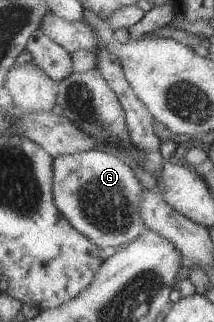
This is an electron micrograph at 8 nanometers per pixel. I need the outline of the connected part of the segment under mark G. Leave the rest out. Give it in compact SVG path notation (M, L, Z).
M88 150L55 158L54 173L55 202L61 214L101 248L124 247L147 229L141 214L145 185L126 160L104 150Z

